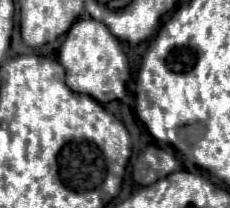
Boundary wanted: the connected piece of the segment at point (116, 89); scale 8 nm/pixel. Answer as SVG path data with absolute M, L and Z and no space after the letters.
M92 17L78 19L66 33L58 59L66 69L66 85L72 91L86 93L98 103L110 103L126 95L126 81L130 77L128 57L120 49L118 39L108 31L106 25L102 25L102 21L94 21Z

